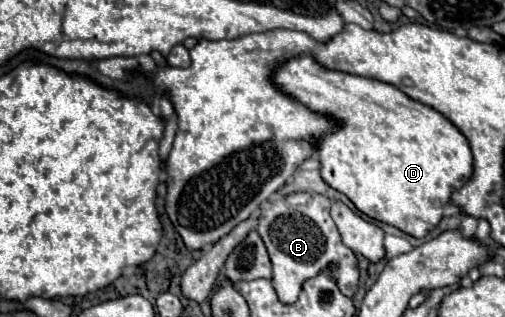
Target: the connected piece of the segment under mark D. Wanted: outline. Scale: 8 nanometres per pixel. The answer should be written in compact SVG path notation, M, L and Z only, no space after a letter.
M310 55L294 57L282 63L276 69L274 81L284 93L302 101L308 109L326 113L342 123L338 131L320 139L318 155L322 163L322 179L336 191L344 193L364 215L376 221L388 223L420 239L440 223L442 211L452 193L472 177L472 151L468 139L458 131L458 127L432 107L410 99L394 85L342 71L328 71Z

